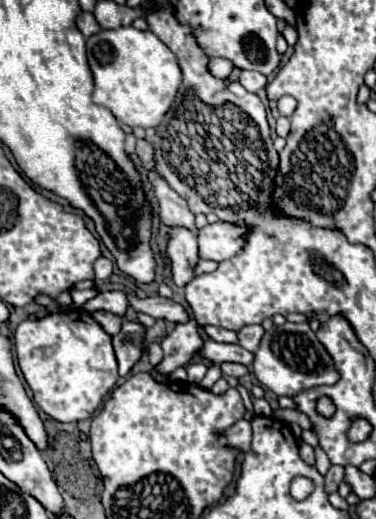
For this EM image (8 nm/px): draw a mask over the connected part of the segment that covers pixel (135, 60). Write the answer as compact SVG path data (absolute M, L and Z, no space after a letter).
M133 26L117 30L101 30L87 38L87 58L95 78L93 102L111 110L113 116L135 128L155 128L173 106L183 74L177 56L153 34Z

